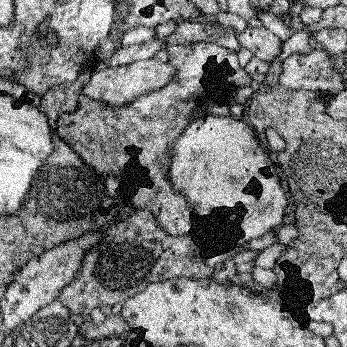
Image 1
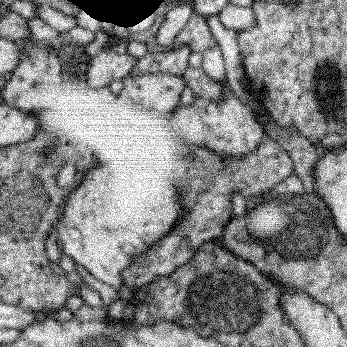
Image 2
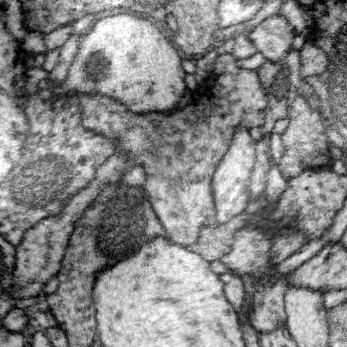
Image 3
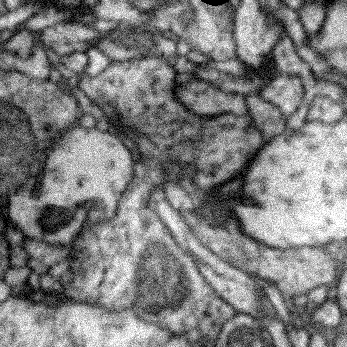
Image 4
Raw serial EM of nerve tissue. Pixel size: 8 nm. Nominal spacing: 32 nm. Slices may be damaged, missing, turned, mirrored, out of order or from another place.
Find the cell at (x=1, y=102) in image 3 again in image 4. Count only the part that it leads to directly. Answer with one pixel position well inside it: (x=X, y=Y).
(x=94, y=346)

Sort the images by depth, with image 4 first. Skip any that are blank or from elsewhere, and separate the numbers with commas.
4, 3, 1, 2

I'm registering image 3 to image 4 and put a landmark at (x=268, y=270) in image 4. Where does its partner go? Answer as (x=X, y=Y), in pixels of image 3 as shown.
(x=69, y=284)

